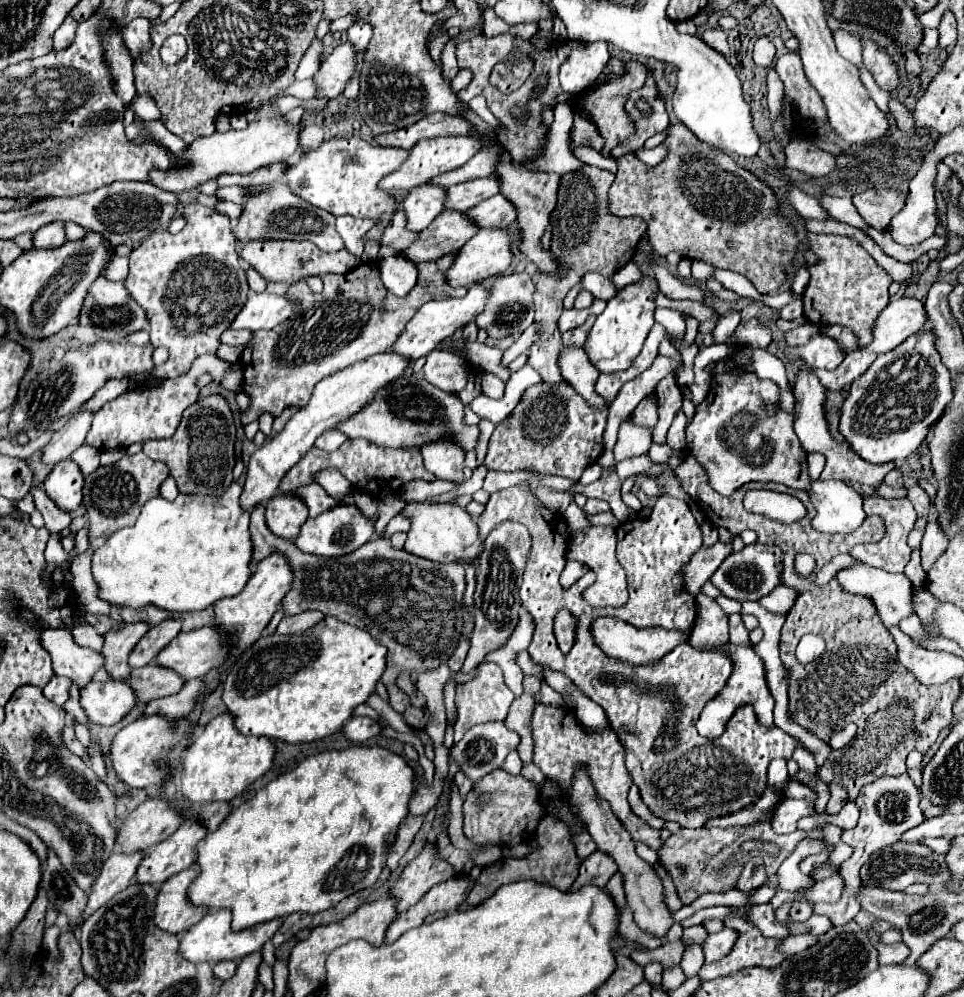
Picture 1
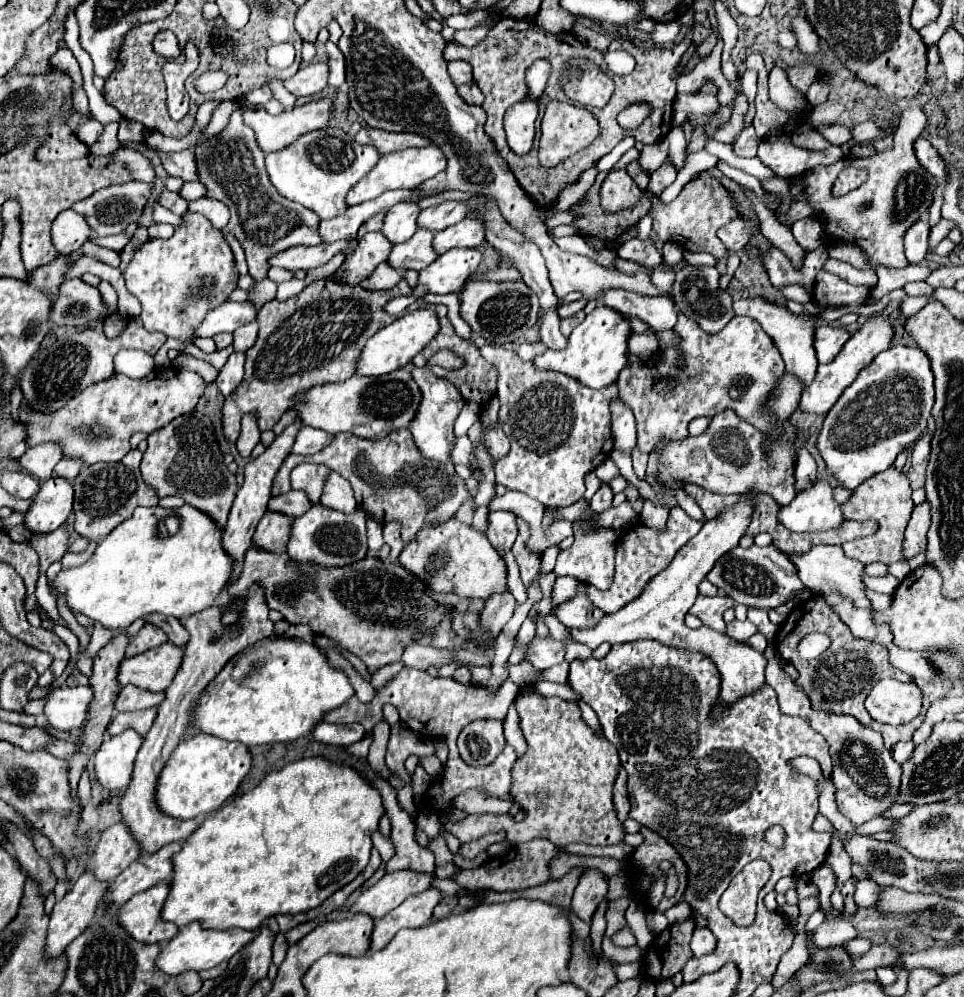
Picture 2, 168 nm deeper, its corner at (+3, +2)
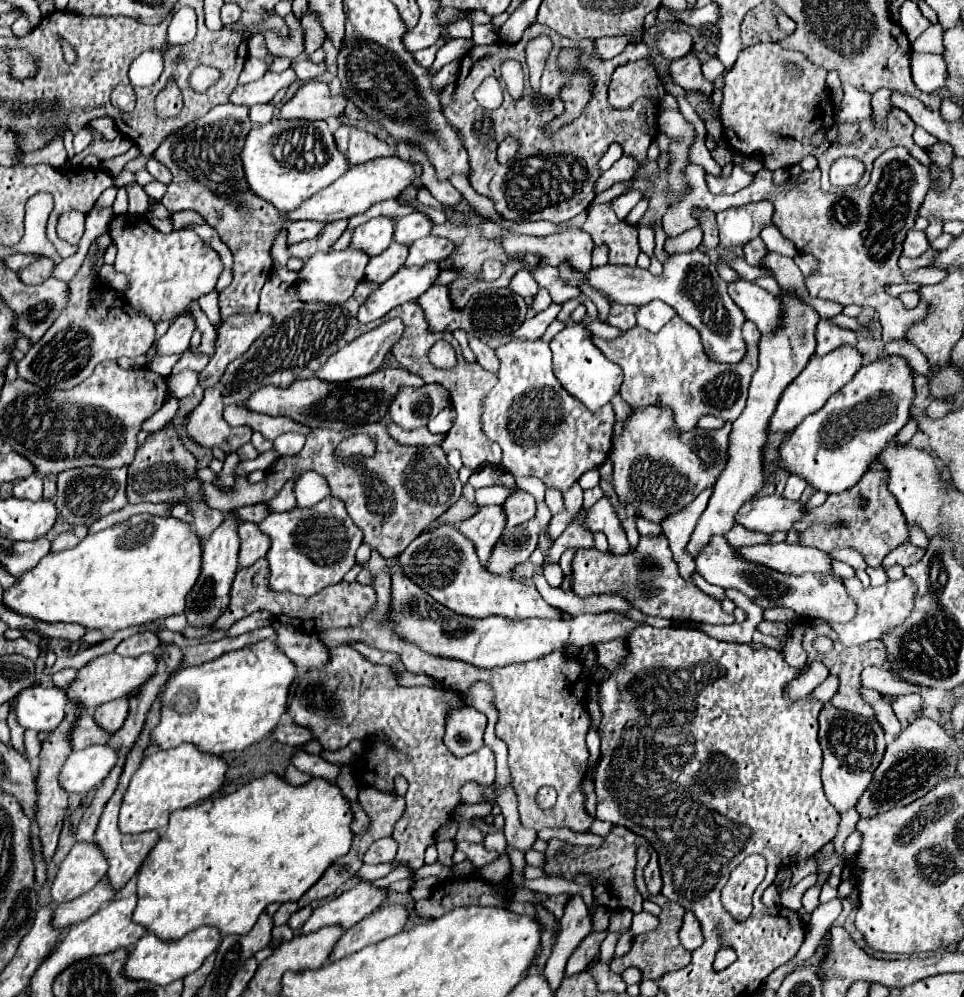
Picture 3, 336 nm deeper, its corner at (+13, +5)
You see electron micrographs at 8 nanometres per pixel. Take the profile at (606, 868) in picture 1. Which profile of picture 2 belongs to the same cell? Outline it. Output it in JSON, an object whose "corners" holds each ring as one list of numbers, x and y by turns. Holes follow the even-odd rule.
{"corners":[[585,869,575,887,571,907,579,919,589,921,591,915,595,913,599,901,605,895,607,895,607,877,603,873,599,873,597,869]]}

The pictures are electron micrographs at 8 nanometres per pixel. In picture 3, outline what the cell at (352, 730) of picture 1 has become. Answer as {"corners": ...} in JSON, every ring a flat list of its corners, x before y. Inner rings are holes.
{"corners":[[287,712,281,716,279,726,273,730,271,736,273,736,273,740,277,740,281,744,289,744,289,746,303,746,309,740,313,740,311,738,311,730,294,724]]}

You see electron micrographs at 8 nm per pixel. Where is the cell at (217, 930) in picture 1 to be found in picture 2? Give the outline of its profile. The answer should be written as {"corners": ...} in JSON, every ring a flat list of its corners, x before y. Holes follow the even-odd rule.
{"corners":[[189,923,187,927,181,927,179,933,161,949,159,957,157,957,157,967,169,975,179,975,183,971,203,971,203,969,211,969,217,967,223,961,229,961,237,951,241,951,241,947,245,947,245,943,251,943,251,939,255,939,257,931,245,931,245,929,227,929,227,931,203,931,203,927,199,927,199,923]]}

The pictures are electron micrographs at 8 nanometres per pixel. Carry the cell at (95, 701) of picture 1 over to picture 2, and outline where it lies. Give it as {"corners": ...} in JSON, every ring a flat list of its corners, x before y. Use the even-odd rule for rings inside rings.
{"corners":[[91,685,61,687,49,697,45,705,45,715,47,721,61,731,79,731,87,723,91,703,93,703]]}

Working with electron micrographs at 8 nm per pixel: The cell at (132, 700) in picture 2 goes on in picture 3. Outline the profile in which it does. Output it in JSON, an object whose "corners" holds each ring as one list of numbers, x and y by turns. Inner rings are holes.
{"corners":[[117,698,117,700,111,700,107,704,101,704,95,710,93,718,97,720,97,724,105,732,117,732,123,726,123,720,127,718,127,710,129,710,127,698]]}

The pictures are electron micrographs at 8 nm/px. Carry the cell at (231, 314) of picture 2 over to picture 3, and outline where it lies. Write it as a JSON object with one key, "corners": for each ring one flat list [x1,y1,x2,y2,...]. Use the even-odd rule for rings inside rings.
{"corners":[[179,316,165,336,155,342,157,356,171,356,171,354,183,354,189,348,189,338,195,330,195,322,189,316]]}

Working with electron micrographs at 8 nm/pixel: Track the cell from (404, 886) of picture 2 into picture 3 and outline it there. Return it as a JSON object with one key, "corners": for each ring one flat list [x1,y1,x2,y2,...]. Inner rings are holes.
{"corners":[[359,882,355,888,315,908,311,918,297,932,309,934,323,926,339,926,347,930,359,920,363,920,367,914,371,914,375,908,379,908,383,900,385,900,385,890,373,888,369,882]]}

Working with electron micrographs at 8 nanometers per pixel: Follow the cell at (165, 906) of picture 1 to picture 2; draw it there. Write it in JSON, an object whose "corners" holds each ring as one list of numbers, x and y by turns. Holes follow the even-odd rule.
{"corners":[[163,881,139,895,133,895,133,899,121,905,119,923,133,935,133,939,143,943,165,943,179,933,175,923,161,919,169,889,171,881]]}

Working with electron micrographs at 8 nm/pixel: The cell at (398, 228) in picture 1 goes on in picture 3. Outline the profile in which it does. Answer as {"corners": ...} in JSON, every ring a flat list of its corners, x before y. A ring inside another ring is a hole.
{"corners":[[343,250,343,252,317,252,317,256,309,256,305,260,303,268,297,272,297,294,301,302,327,302,327,304,343,304,355,290,355,286,363,280,365,266,369,262,369,256,357,250]]}

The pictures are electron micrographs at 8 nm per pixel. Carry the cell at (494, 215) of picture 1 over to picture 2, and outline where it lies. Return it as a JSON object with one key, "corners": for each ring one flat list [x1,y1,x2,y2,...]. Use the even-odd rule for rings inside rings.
{"corners":[[473,211,457,225,451,225,439,233,435,233,435,251,445,253,451,247,477,247,485,241,485,225,481,211]]}

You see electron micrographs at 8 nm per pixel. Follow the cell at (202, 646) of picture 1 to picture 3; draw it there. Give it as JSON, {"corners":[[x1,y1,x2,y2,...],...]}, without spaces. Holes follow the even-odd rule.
{"corners":[[115,652,105,654,105,656,91,660,87,666,83,666,77,672,77,678,67,686,67,696,71,702,77,702,81,706,81,710,91,714,97,706,111,702,115,698,127,696,129,692,141,688,155,674,155,668,157,668,157,660,153,658,153,654,141,654,139,658,119,656]]}

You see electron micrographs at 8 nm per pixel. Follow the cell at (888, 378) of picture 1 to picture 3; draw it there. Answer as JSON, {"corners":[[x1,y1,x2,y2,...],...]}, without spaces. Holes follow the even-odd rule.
{"corners":[[883,356,863,366,819,412,807,416,803,424,781,442,779,468,787,474,797,474,809,486,825,494,853,488,881,448,885,448,885,444,907,424,913,398,913,376,903,358]]}

